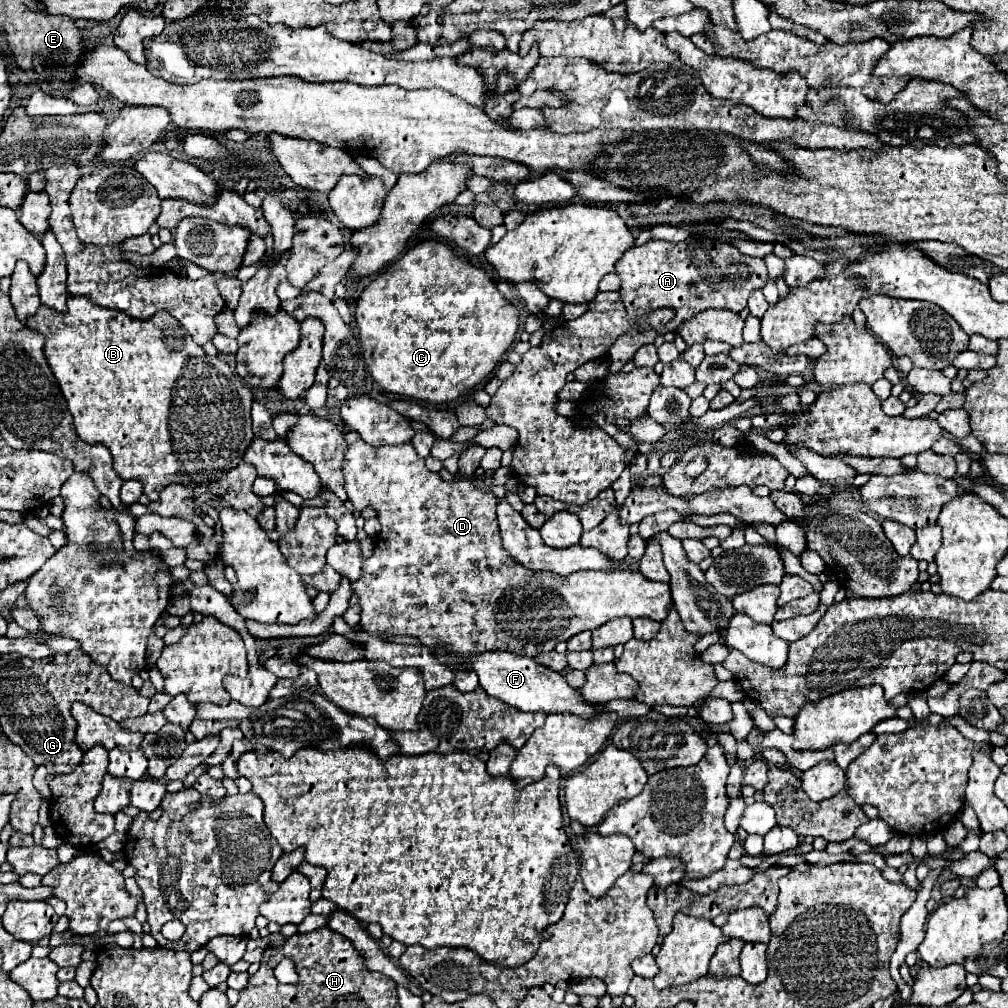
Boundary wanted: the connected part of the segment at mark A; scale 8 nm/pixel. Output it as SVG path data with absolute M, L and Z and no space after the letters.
M692 238L686 242L664 242L664 240L650 240L644 246L634 246L630 248L620 262L616 264L616 274L622 280L622 288L620 288L620 296L624 300L624 306L628 308L628 318L638 322L642 316L652 314L658 308L672 308L674 310L674 318L664 324L664 328L640 328L640 326L632 326L628 332L624 332L620 338L616 338L616 342L610 348L610 374L616 374L622 370L622 366L626 362L632 360L632 356L636 354L636 350L644 344L652 344L656 336L666 334L666 332L674 332L684 320L688 320L690 316L708 310L708 308L726 308L732 310L736 314L740 314L746 308L748 296L752 290L760 290L764 288L764 284L768 282L768 270L762 258L752 258L752 256L744 256L738 248L734 248L734 244L730 242L722 242L722 240L710 240L710 238Z

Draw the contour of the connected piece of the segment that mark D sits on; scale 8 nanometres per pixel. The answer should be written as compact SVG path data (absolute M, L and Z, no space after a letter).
M356 440L344 454L344 480L354 508L374 508L382 524L376 550L364 560L360 580L352 584L352 592L360 600L360 626L368 634L406 634L418 638L428 648L436 648L444 640L448 652L460 652L460 656L504 650L534 658L540 652L554 650L556 640L566 642L584 630L600 628L608 620L640 616L662 622L674 608L670 584L652 582L640 570L576 572L562 578L520 566L502 548L494 510L498 498L476 488L468 478L456 476L452 482L444 482L440 474L426 468L424 458L416 454L412 444L374 448L364 440Z

